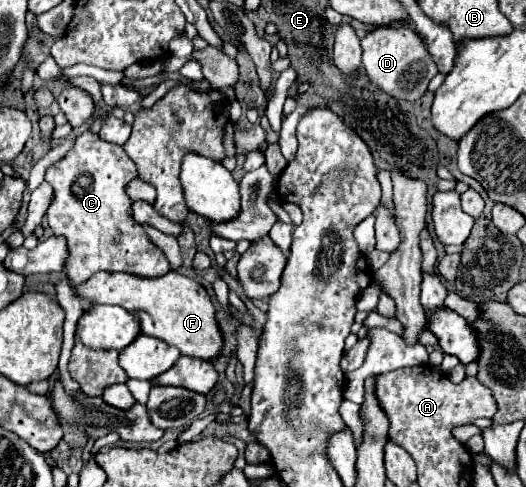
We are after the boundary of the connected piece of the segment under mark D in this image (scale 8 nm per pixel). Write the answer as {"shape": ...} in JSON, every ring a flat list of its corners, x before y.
{"shape":[[404,26,392,28,374,28,362,40,362,68,384,94,390,94,394,100,416,102,424,96,428,82,436,76,436,64,430,54,424,50,424,44,414,34,414,30]]}

